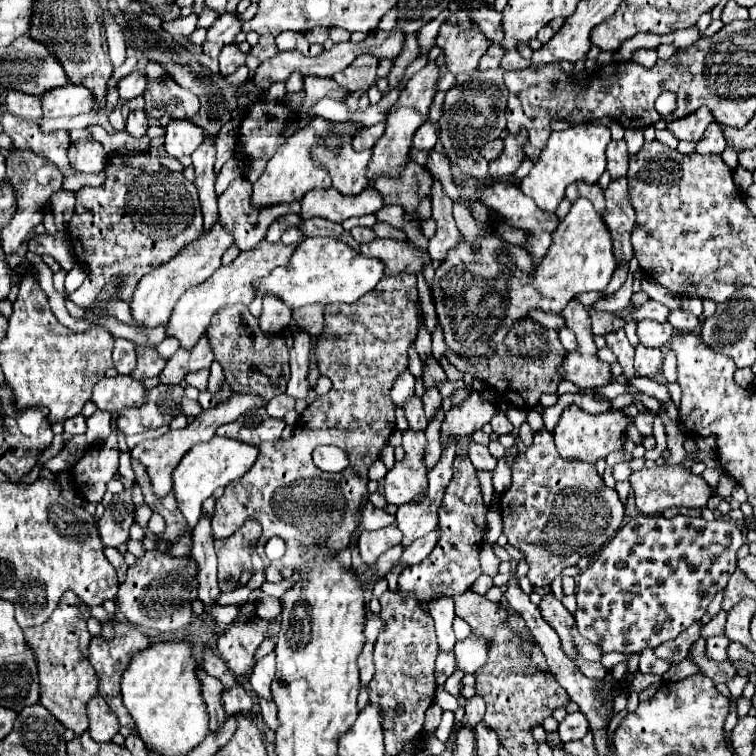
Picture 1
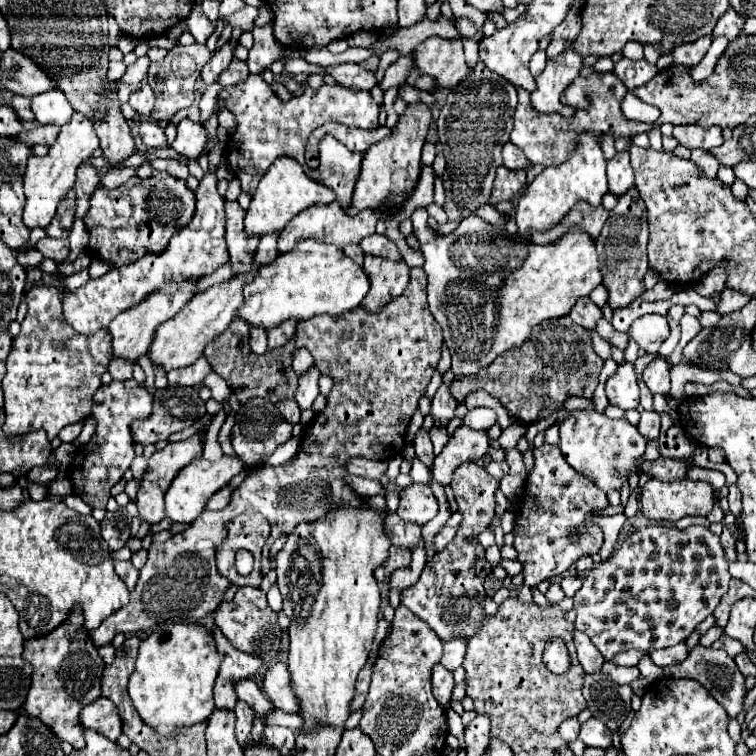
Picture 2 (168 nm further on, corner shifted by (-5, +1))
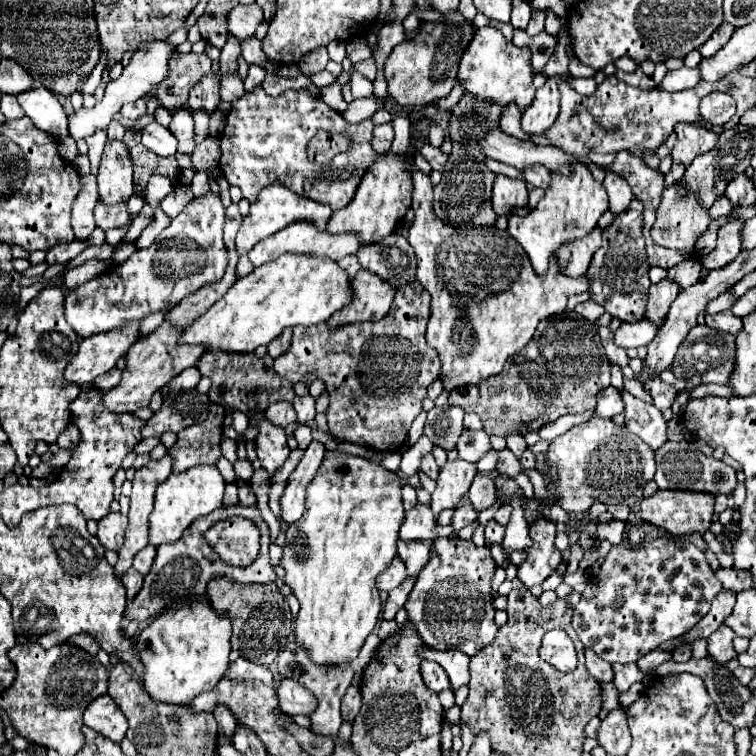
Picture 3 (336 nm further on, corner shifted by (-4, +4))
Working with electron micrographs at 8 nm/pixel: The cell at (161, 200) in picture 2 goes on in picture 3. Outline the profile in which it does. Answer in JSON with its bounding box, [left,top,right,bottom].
[95,201,137,231]

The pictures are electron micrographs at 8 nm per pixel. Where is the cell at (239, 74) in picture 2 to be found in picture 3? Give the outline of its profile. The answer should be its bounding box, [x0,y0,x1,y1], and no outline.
[219,73,245,103]

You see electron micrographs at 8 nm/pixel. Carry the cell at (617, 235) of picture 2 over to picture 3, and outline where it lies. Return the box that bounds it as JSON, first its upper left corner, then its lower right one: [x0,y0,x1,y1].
[587,199,649,323]

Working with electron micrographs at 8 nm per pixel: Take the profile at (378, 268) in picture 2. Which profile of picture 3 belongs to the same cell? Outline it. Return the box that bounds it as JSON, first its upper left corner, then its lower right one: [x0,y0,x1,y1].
[329,269,395,327]

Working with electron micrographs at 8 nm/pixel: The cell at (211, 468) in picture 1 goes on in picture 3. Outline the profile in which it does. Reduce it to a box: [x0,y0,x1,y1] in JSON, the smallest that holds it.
[149,465,225,545]

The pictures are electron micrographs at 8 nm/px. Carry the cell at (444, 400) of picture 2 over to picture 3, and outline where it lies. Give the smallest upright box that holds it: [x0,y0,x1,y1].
[425,407,463,451]

